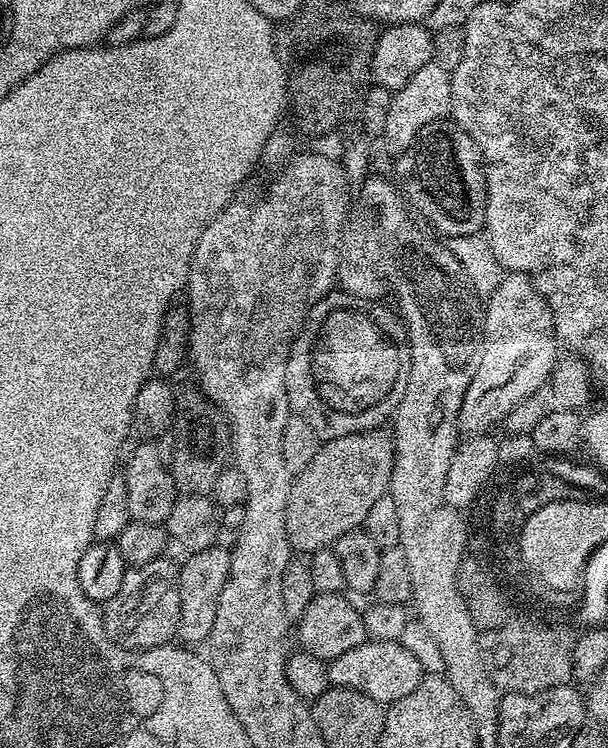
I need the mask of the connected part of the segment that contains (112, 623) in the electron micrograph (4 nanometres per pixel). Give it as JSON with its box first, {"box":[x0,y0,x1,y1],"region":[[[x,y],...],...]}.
{"box":[102,558,180,650],"region":[[[168,558],[154,562],[146,562],[129,567],[122,578],[122,586],[118,586],[118,594],[110,598],[102,608],[104,629],[109,638],[120,648],[129,650],[147,650],[163,648],[169,643],[171,636],[177,635],[180,627],[180,569]]]}

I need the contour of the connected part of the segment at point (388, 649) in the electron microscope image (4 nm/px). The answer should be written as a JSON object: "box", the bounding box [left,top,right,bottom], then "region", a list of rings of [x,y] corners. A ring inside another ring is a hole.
{"box":[327,638,422,706],"region":[[[368,638],[364,644],[355,646],[344,654],[327,661],[329,685],[337,688],[358,690],[374,698],[381,706],[391,706],[396,700],[406,698],[414,686],[418,686],[422,669],[418,658],[394,640],[373,640]]]}

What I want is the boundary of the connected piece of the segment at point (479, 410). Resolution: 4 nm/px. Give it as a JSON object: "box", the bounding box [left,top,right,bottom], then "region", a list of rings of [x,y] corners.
{"box":[460,272,558,434],"region":[[[508,272],[504,281],[494,290],[492,296],[487,297],[484,309],[484,349],[482,350],[482,362],[478,362],[478,370],[466,386],[466,394],[462,398],[460,407],[461,429],[465,428],[468,434],[484,434],[495,424],[499,425],[505,416],[509,416],[523,400],[533,396],[544,385],[552,369],[558,363],[556,356],[556,326],[550,306],[544,301],[544,296],[536,289],[535,283],[528,276],[520,272]]]}

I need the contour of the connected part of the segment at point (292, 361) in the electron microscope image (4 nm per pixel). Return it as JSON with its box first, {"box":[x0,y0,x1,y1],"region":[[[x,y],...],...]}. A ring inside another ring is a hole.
{"box":[286,300,408,441],"region":[[[321,300],[310,310],[308,319],[304,322],[299,334],[296,335],[296,341],[292,343],[292,349],[288,355],[286,362],[286,394],[288,395],[288,407],[295,415],[302,417],[306,422],[310,422],[310,426],[314,426],[314,430],[320,436],[321,441],[333,440],[334,438],[342,438],[346,434],[354,434],[355,432],[370,432],[381,427],[380,424],[384,419],[391,417],[395,413],[396,408],[400,404],[400,399],[406,394],[406,386],[408,384],[398,384],[398,388],[392,392],[392,396],[380,404],[378,408],[374,408],[372,412],[366,412],[362,416],[336,416],[330,414],[330,406],[332,402],[328,402],[328,398],[322,398],[322,390],[318,386],[318,376],[308,374],[308,348],[310,342],[318,330],[318,320],[322,320],[326,316],[328,306]]]}

